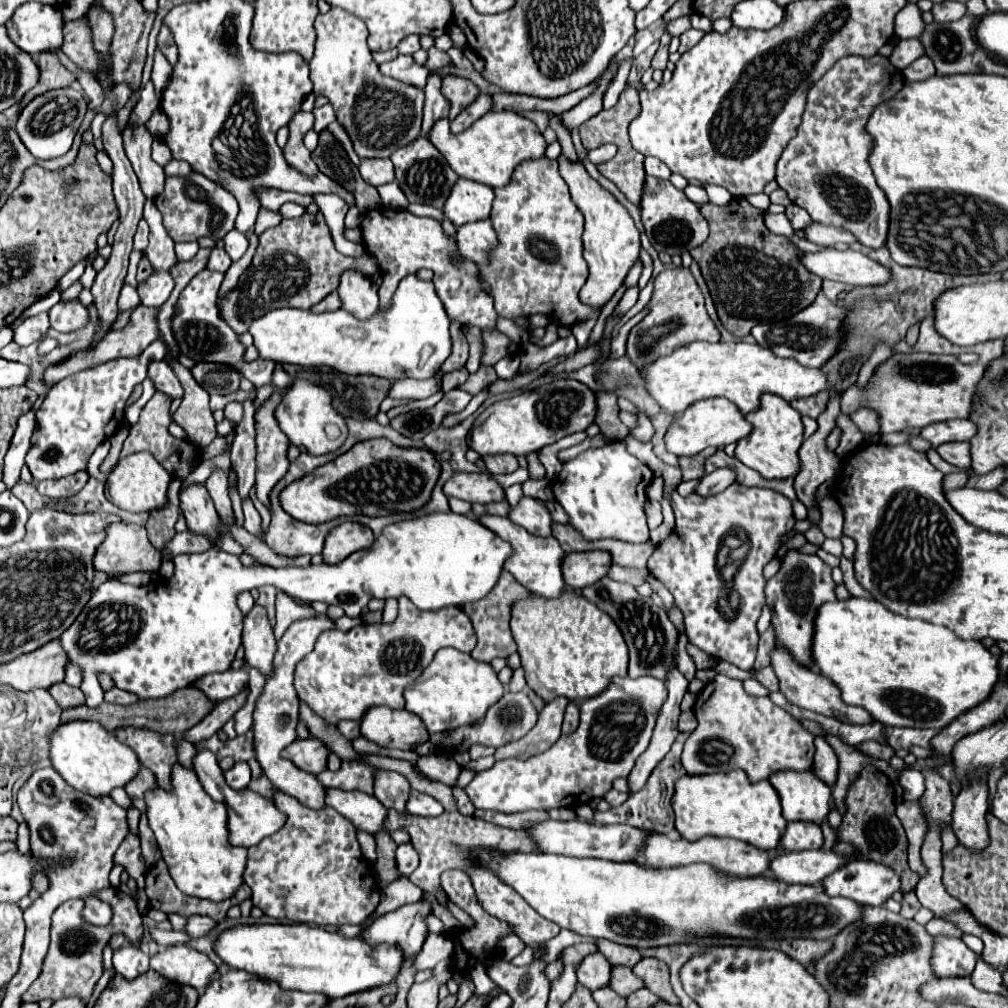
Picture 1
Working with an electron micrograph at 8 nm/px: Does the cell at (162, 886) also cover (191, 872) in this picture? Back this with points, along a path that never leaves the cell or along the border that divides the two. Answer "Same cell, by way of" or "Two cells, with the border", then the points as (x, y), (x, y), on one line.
Two cells, with the border (163, 860), (168, 866), (169, 874), (172, 876), (176, 887), (184, 895), (217, 903)

